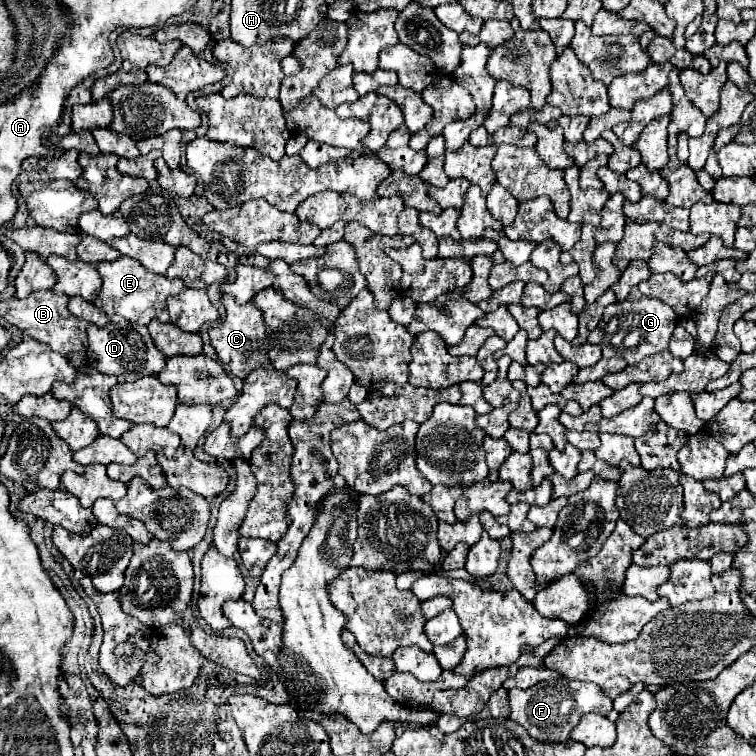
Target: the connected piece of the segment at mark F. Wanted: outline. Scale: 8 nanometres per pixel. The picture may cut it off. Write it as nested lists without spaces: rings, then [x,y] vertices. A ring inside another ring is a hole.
[[[565,677],[547,679],[529,689],[511,689],[509,705],[511,719],[519,723],[537,741],[567,741],[569,733],[583,715],[587,713],[607,715],[613,709],[613,701],[609,697],[603,697],[597,685],[585,681],[569,681]]]

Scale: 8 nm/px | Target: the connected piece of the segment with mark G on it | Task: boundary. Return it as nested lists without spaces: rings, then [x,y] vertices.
[[[633,287],[625,301],[617,301],[603,311],[603,319],[599,321],[597,329],[591,331],[587,341],[601,345],[603,357],[623,357],[629,361],[629,365],[633,365],[643,357],[665,349],[675,327],[677,315],[673,309],[669,309],[669,305],[655,297],[645,297],[639,293],[637,287]]]

